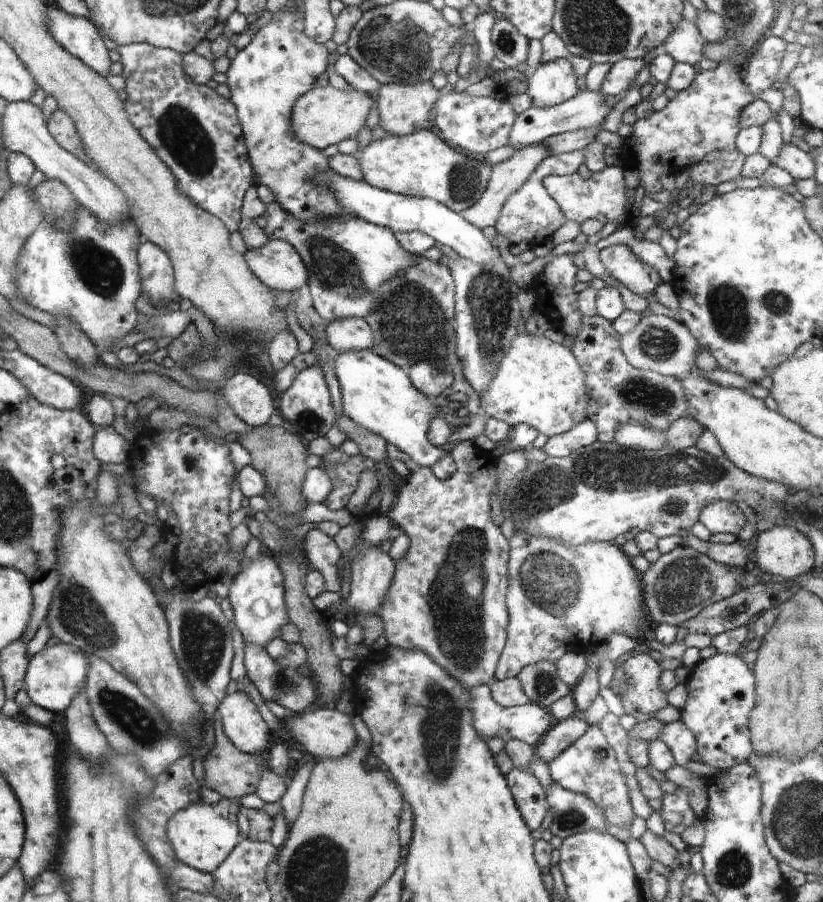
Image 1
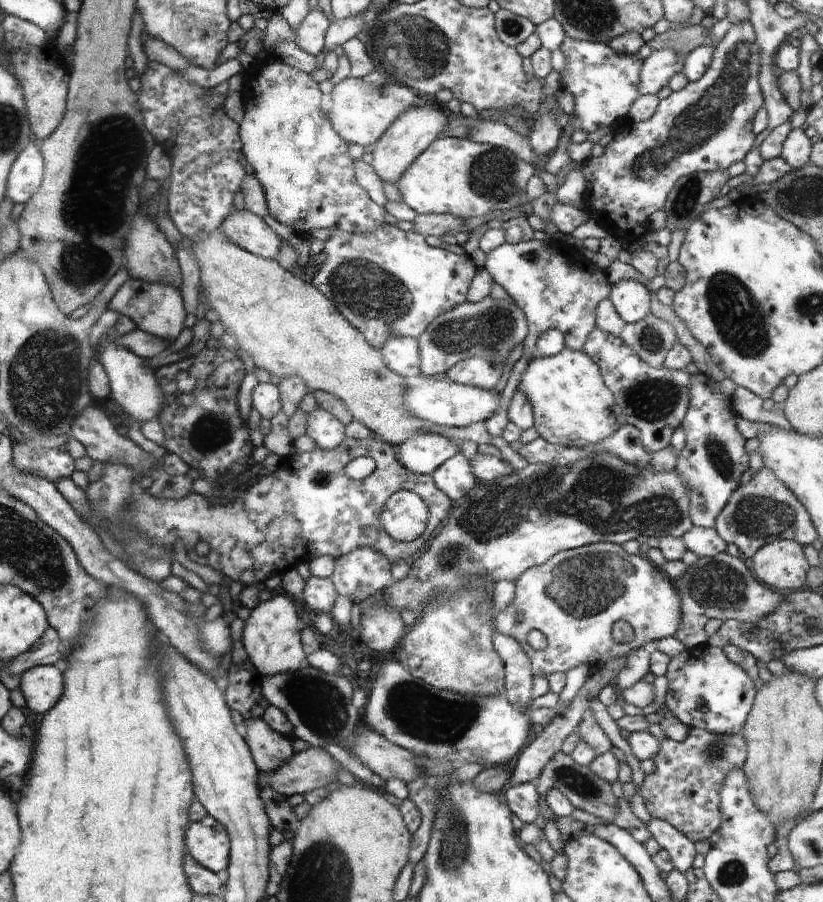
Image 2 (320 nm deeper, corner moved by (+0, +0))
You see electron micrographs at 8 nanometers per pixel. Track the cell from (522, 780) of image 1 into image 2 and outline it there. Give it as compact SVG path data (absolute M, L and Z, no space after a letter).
M508 784L503 793L508 802L507 807L516 814L524 824L540 822L540 800L536 784Z

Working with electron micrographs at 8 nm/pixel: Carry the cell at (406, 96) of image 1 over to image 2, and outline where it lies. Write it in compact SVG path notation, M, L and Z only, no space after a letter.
M418 107L408 109L389 126L385 134L374 143L373 161L371 167L384 181L396 184L407 168L430 146L436 135L448 128L447 119L434 108Z

